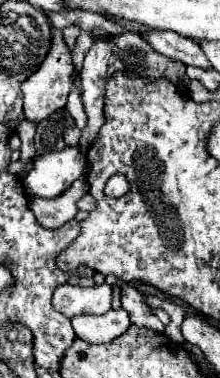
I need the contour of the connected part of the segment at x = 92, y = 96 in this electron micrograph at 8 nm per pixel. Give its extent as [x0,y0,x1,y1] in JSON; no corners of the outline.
[80,31,188,149]

